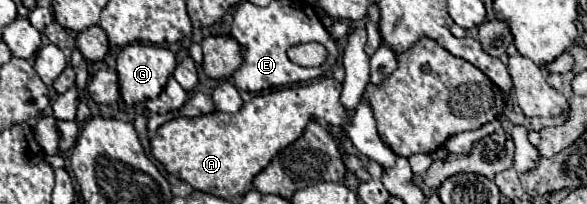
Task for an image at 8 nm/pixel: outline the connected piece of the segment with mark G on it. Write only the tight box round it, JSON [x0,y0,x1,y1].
[117,44,175,106]

